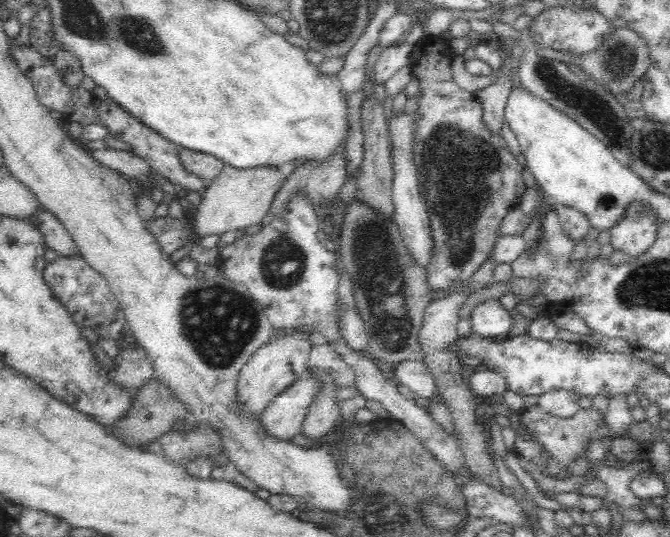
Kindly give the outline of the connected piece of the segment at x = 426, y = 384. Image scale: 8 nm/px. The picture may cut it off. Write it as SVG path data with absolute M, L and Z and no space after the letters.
M422 360L398 361L394 368L394 379L408 388L416 398L436 398L437 389L434 377Z

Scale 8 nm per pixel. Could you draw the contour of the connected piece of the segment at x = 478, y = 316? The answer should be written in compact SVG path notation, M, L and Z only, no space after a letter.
M489 298L479 302L468 316L472 331L482 337L503 339L509 337L514 322L513 312L504 308L500 299Z

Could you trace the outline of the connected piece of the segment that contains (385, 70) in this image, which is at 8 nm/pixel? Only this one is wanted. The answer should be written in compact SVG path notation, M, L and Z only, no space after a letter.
M403 41L383 48L374 64L372 80L384 85L384 82L390 80L397 70L409 64L409 56L413 49L414 46Z

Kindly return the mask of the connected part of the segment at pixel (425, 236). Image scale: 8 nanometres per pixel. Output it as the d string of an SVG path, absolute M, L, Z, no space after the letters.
M404 111L392 116L387 123L390 144L392 144L391 162L393 164L394 179L392 179L392 198L395 208L394 221L398 225L402 240L408 249L410 256L418 266L426 269L434 256L434 239L430 235L430 217L426 205L421 201L422 195L419 187L418 169L413 161L413 125L414 115L408 115Z

